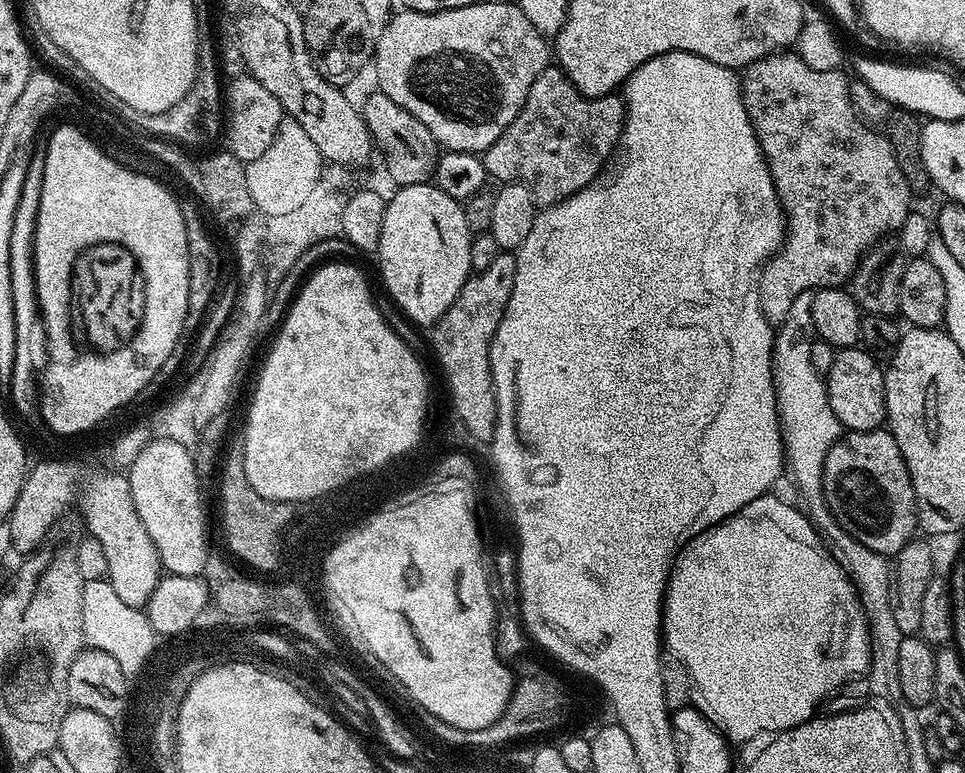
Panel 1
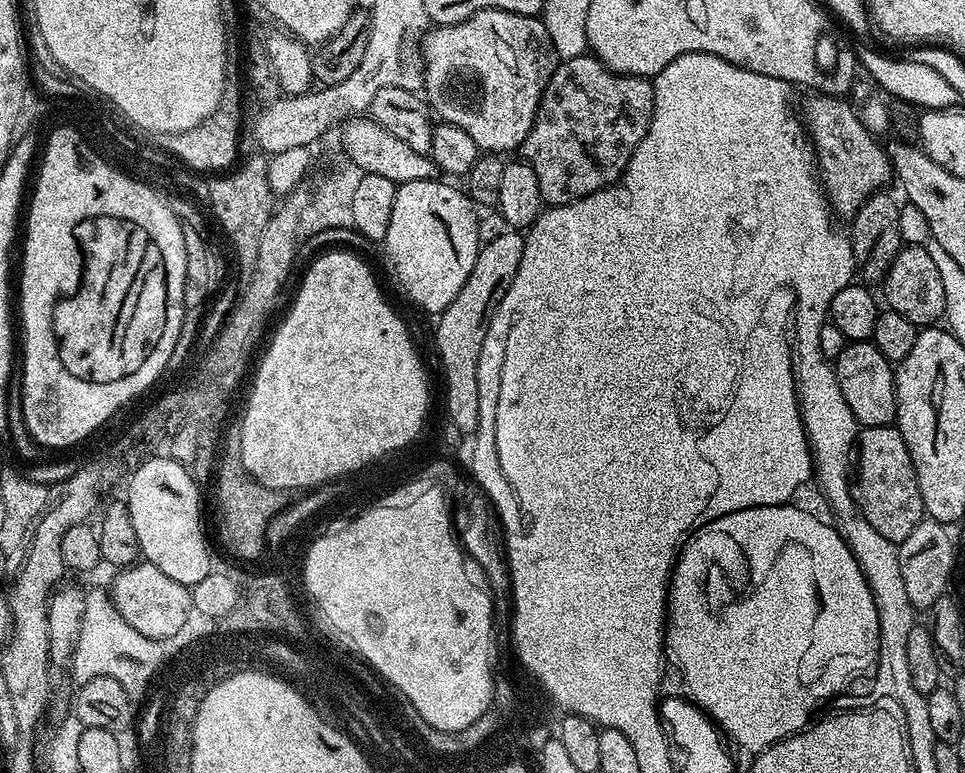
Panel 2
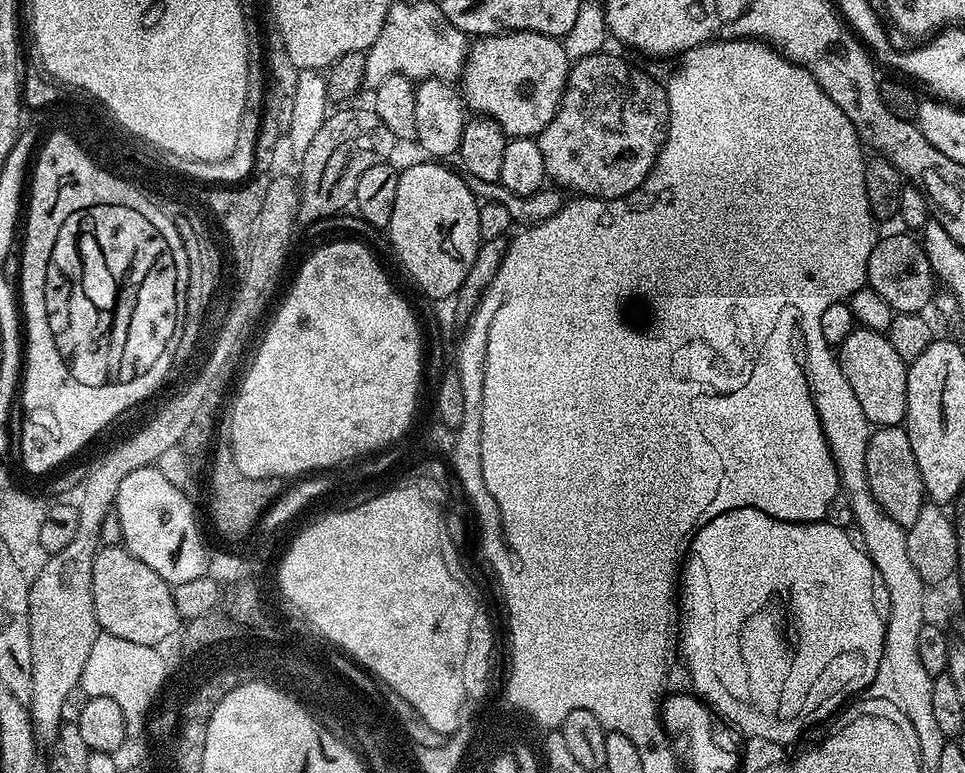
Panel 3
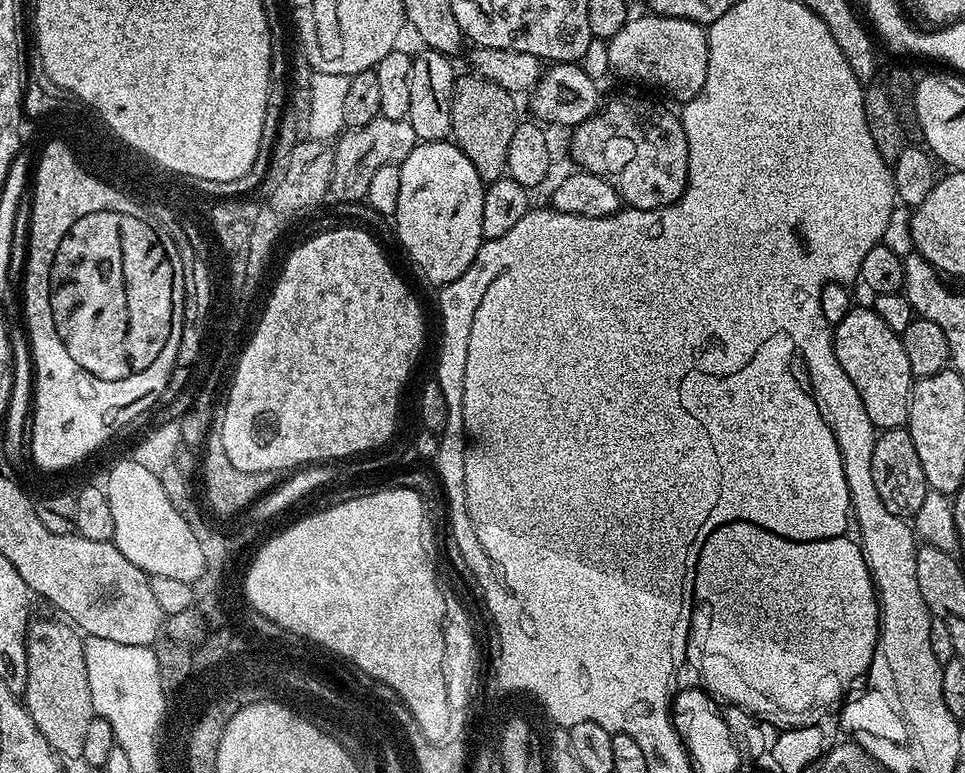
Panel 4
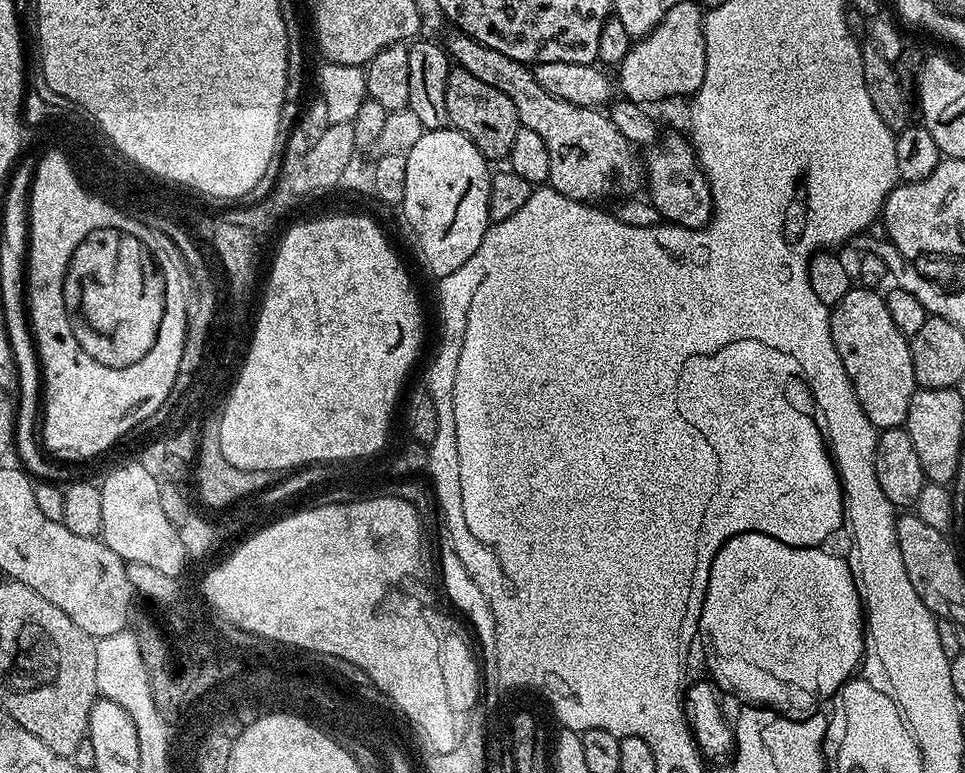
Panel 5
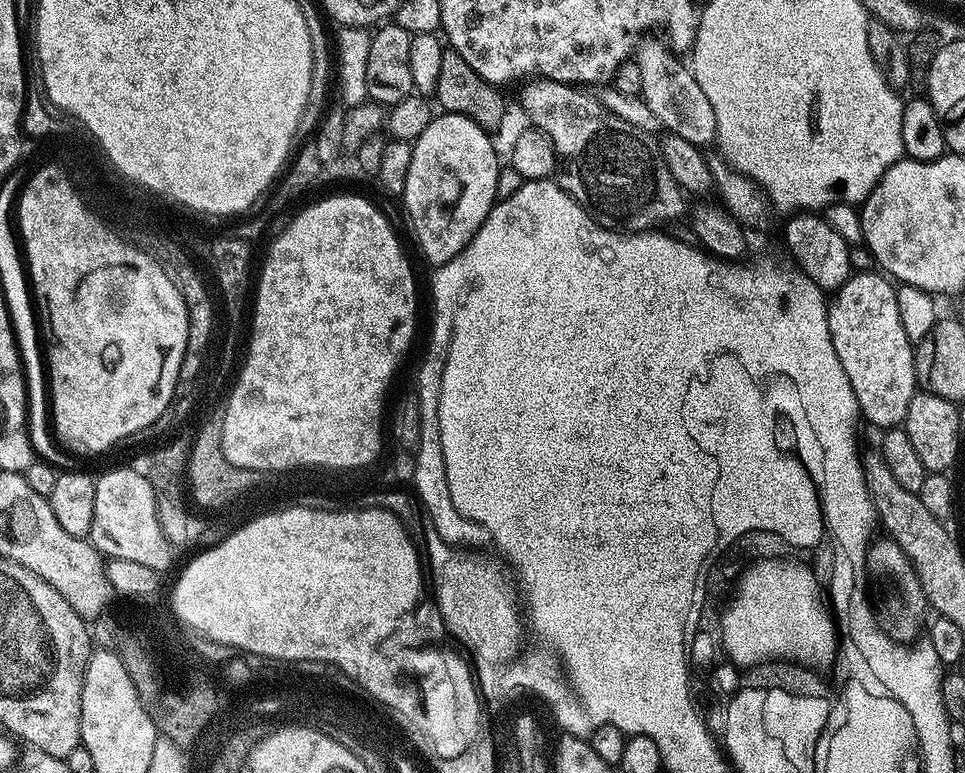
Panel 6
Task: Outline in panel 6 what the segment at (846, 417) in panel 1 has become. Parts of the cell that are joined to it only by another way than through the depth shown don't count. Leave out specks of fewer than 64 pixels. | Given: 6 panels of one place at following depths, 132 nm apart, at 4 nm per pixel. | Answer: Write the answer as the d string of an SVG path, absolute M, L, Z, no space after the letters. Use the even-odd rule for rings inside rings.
M876 270L849 276L847 282L836 289L831 297L828 305L828 325L830 338L834 342L834 354L838 354L838 362L842 362L846 378L850 378L854 398L858 398L861 417L867 423L869 420L870 423L877 424L880 430L903 425L906 410L910 410L910 398L916 396L918 385L914 346L906 338L906 330L902 330L902 322L898 319L898 298L893 281Z

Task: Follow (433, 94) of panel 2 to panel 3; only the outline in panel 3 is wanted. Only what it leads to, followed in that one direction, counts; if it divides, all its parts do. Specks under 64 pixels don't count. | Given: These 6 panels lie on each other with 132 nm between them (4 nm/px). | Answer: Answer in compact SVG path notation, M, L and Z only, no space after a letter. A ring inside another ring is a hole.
M499 32L497 36L481 36L469 47L468 59L464 64L464 103L471 111L473 108L476 116L487 116L494 121L509 138L539 137L540 132L550 126L550 118L554 118L558 110L564 88L568 85L569 67L566 50L557 37L537 32Z

